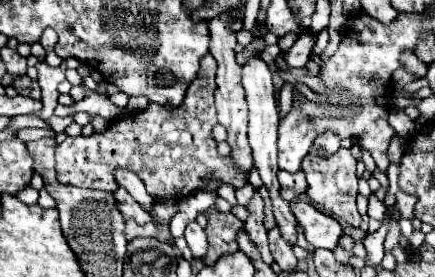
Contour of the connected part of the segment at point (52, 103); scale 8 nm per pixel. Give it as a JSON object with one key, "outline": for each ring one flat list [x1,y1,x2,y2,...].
{"outline":[[37,64,35,66,39,70,39,86,41,86,41,102,43,102,43,110,37,112,38,117,43,117,46,121,49,117,54,115,55,106,59,104,57,98,59,98,59,92,57,92,57,86,59,82,65,80,65,72,61,68,53,68,53,66,47,66,47,64]]}

